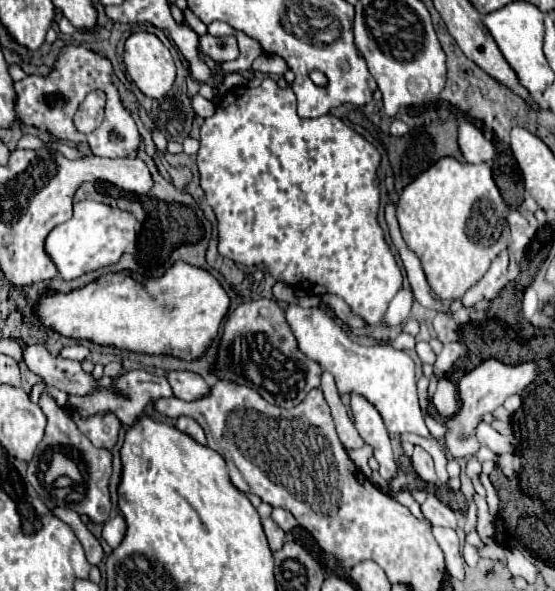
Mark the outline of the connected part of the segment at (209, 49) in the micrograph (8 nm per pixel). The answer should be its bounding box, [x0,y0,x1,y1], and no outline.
[199,35,237,63]

